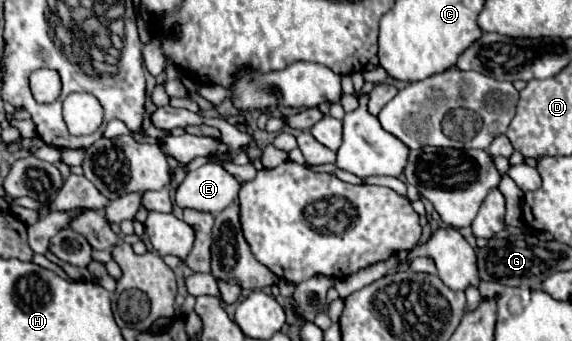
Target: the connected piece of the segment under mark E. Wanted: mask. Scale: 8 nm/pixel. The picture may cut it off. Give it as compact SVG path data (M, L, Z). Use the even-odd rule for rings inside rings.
M205 164L185 176L177 188L177 204L181 208L217 214L237 200L239 188L241 182L221 164Z

